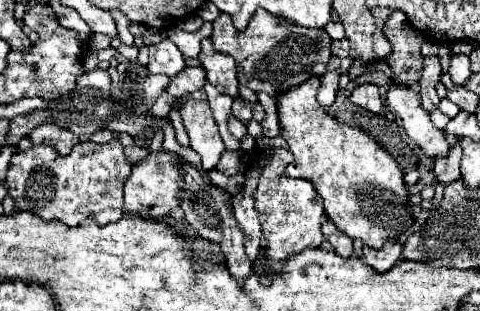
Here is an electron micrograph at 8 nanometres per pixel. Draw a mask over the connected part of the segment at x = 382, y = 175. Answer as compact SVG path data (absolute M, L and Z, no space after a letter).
M311 77L299 87L277 95L281 135L295 157L285 173L313 183L315 191L323 197L327 217L339 231L379 249L387 239L399 237L399 233L405 233L413 223L413 215L403 203L403 199L407 199L403 171L365 131L341 125L325 113L315 99L319 85L319 77Z

